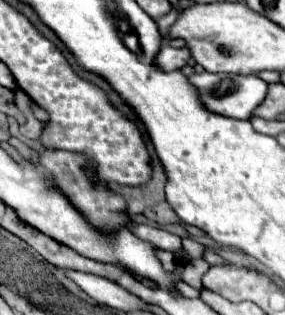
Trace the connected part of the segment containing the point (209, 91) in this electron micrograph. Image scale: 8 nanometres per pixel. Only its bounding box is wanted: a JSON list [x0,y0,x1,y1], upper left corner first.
[188,73,268,119]

